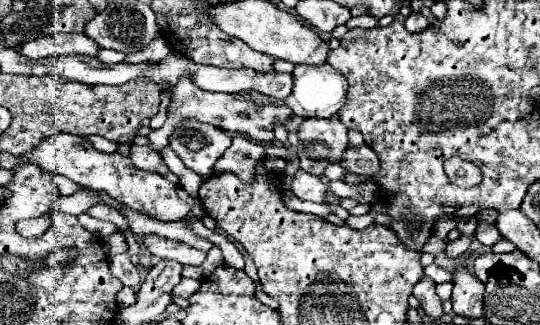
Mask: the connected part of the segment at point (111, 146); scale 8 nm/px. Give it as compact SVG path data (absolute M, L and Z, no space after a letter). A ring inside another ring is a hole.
M90 135L85 137L93 146L100 152L104 153L114 153L118 150L118 144L109 141L98 135Z

